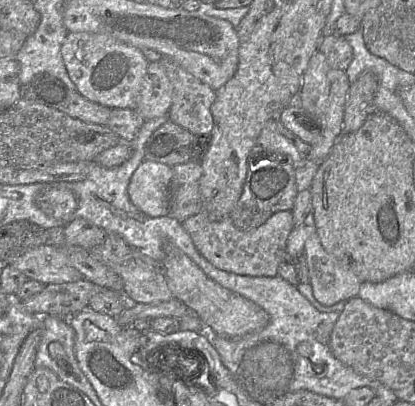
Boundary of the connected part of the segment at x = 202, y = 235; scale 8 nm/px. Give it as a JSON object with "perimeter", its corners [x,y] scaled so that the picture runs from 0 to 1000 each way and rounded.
{"perimeter":[[[701,520],[660,525],[639,549],[602,567],[569,562],[554,532],[508,544],[494,522],[453,534],[436,549],[477,621],[525,663],[590,680],[670,677],[672,648],[689,628],[689,596],[708,562]]]}

